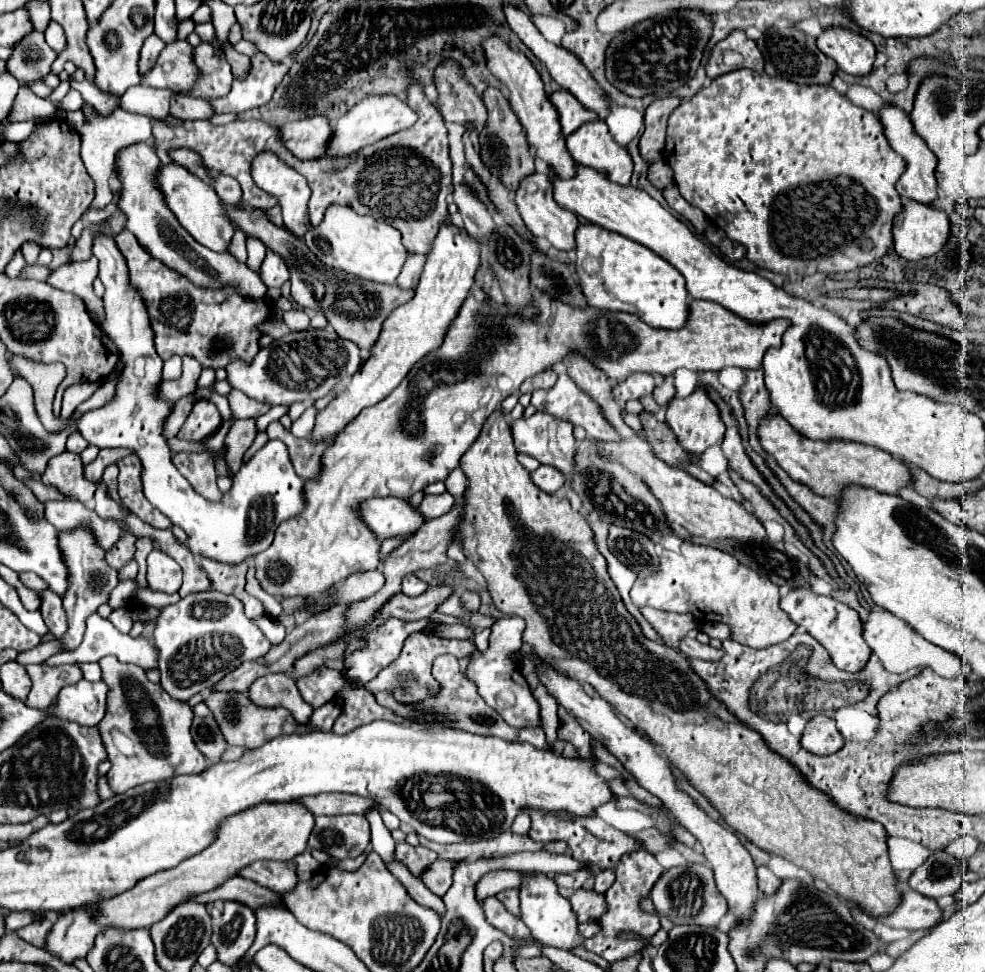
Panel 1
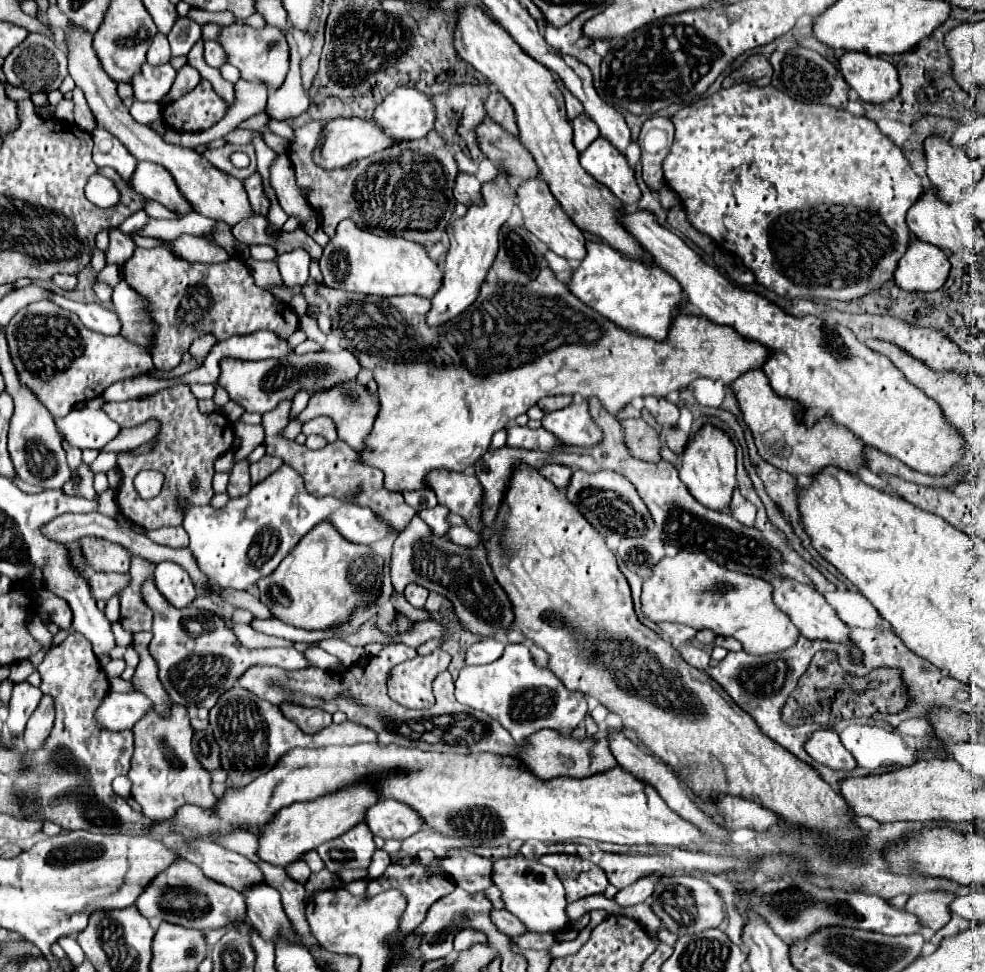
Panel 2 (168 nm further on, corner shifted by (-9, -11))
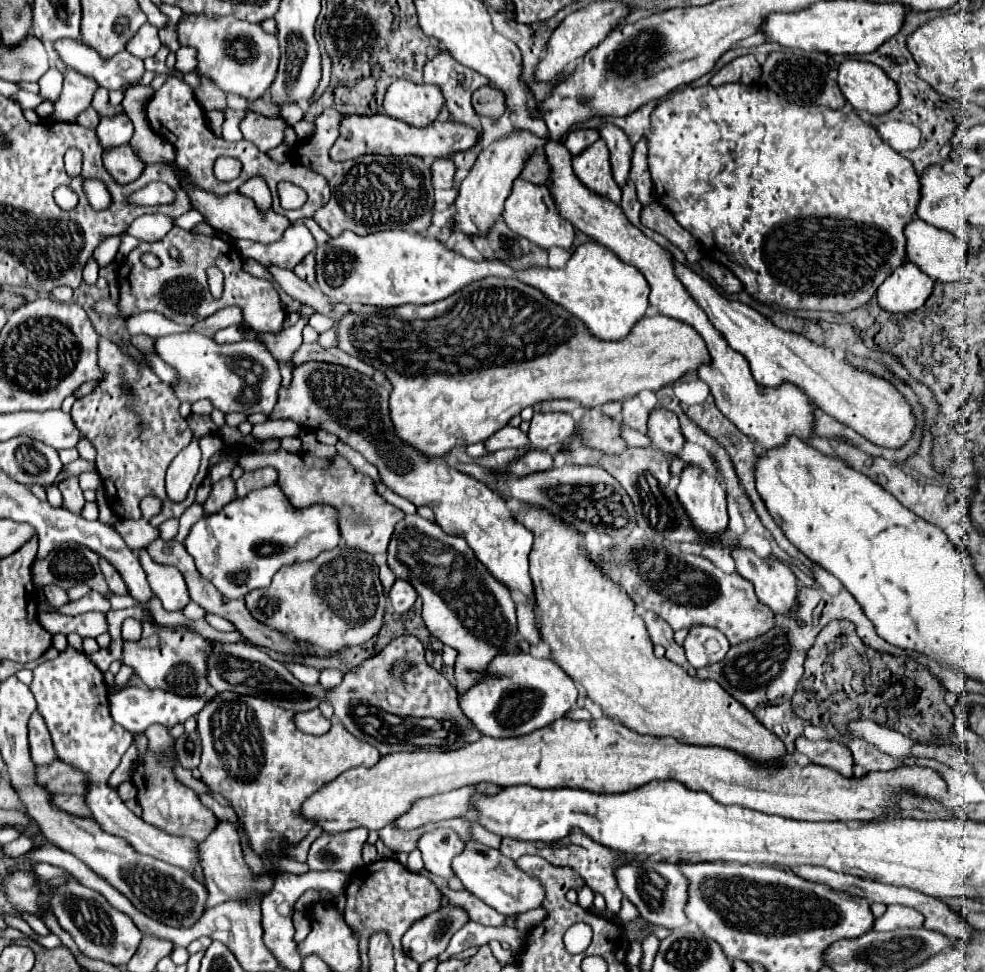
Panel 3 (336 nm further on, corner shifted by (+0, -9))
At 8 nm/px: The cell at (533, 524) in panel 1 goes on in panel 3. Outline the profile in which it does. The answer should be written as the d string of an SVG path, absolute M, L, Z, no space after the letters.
M530 507L516 517L534 533L530 577L536 591L534 611L540 617L540 635L550 645L556 663L602 707L604 715L618 717L636 733L738 749L750 757L784 757L786 749L780 739L716 681L694 679L680 665L654 655L636 605L592 563L578 531L554 515Z

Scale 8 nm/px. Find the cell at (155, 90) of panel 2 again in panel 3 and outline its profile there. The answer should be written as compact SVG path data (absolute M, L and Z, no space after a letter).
M76 39L54 41L54 51L68 69L74 69L84 77L94 79L100 87L106 89L122 89L124 85L134 83L144 75L142 59L132 57L126 51L104 59L84 41Z

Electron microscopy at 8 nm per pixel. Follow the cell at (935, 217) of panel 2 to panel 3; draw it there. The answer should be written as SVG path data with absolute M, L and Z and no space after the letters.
M914 219L910 227L904 229L906 233L906 257L910 263L914 263L922 273L926 273L930 279L938 283L956 283L964 279L966 271L966 255L968 247L962 239L950 237L950 233L942 233L940 229L934 229L932 225L926 225L924 221Z

